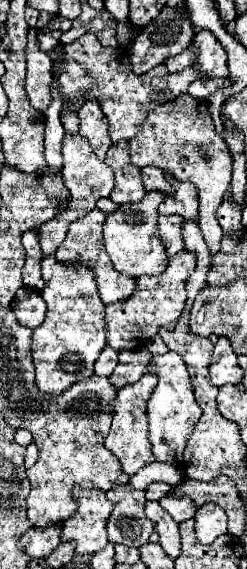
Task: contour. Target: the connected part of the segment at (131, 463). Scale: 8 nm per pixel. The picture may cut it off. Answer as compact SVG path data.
M144 374L138 382L132 382L132 384L124 386L122 390L118 390L118 394L114 398L112 426L110 426L110 434L104 438L104 446L120 460L122 470L130 476L134 476L142 466L146 466L154 460L152 446L148 442L148 418L144 412L144 406L148 402L148 398L152 396L154 386L156 386L156 376Z

